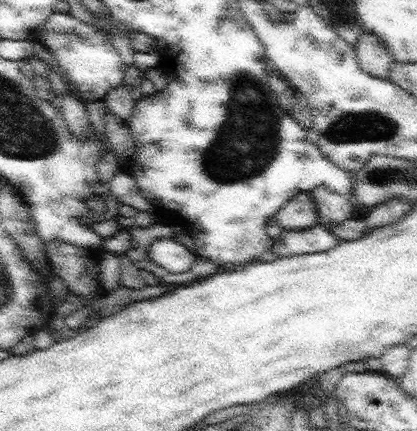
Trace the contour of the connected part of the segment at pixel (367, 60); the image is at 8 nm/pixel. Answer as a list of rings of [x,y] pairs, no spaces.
[[[362,33],[355,50],[359,66],[364,72],[368,72],[370,76],[376,76],[376,78],[390,80],[388,76],[390,76],[392,66],[396,61],[375,34]]]

